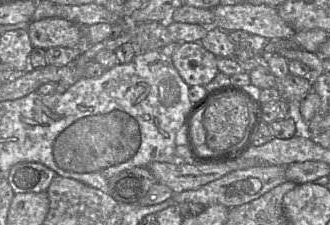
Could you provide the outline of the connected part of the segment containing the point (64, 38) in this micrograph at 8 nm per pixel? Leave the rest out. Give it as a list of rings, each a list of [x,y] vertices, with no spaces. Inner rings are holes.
[[[44,18],[28,23],[27,32],[33,47],[47,50],[52,47],[79,48],[81,27],[64,18]]]

